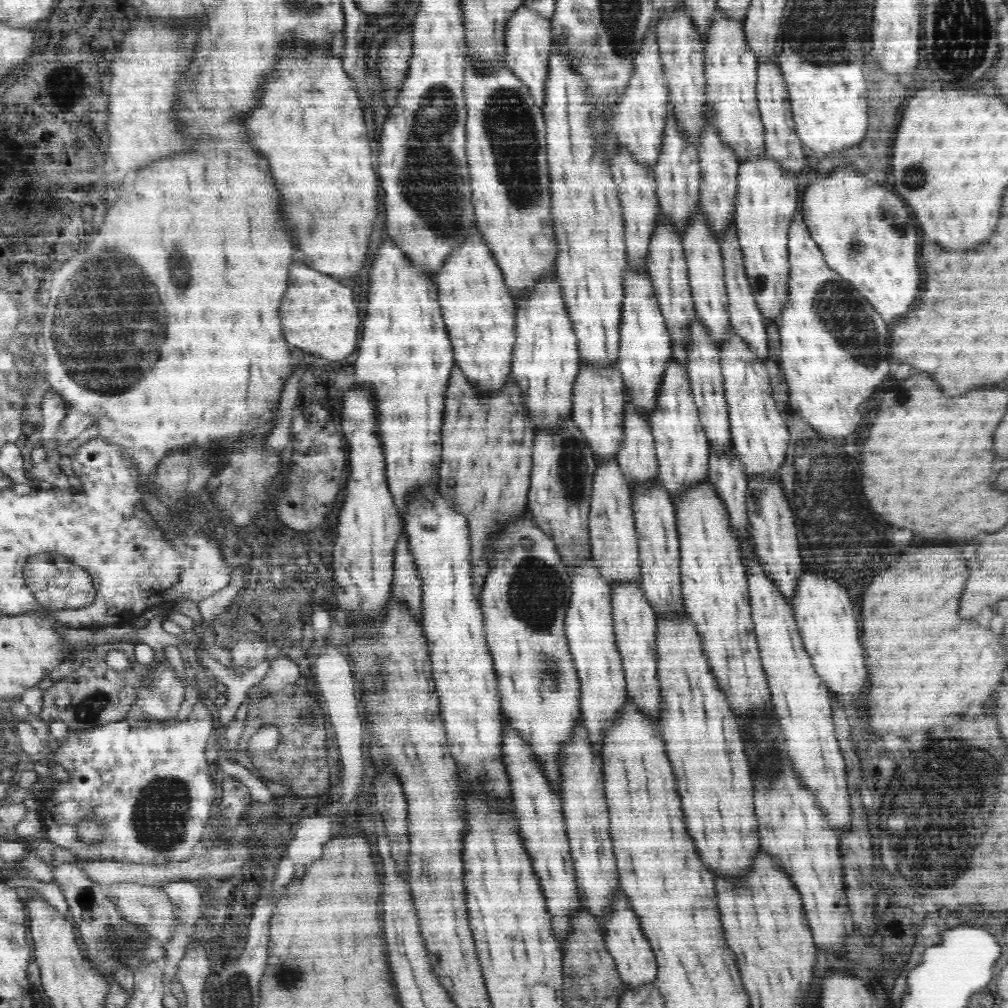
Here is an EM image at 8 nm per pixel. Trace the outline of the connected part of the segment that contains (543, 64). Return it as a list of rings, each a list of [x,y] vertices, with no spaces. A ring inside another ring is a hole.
[[[526,5],[520,6],[507,22],[504,66],[528,86],[534,97],[534,103],[540,108],[546,105],[546,77],[552,43],[551,19],[542,18],[540,14],[528,9]]]

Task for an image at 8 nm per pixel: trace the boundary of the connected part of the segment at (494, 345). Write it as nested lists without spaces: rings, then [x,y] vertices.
[[[477,228],[471,231],[472,238],[463,242],[464,246],[456,250],[456,254],[448,258],[448,262],[444,261],[444,270],[440,270],[440,274],[434,279],[442,318],[452,341],[455,366],[460,367],[460,372],[464,373],[468,384],[476,388],[478,396],[484,397],[488,393],[499,392],[511,376],[511,354],[515,348],[515,312],[518,308],[504,284],[504,277],[496,259],[488,250],[484,237],[480,236],[481,232]]]

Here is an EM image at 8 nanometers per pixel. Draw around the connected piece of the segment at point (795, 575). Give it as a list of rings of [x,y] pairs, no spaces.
[[[749,478],[747,484],[747,501],[749,523],[755,553],[760,559],[760,566],[764,573],[772,579],[776,589],[780,589],[781,596],[794,602],[795,590],[798,589],[799,578],[803,576],[803,560],[797,542],[796,523],[792,514],[792,507],[784,496],[781,480],[776,478],[770,482],[764,478]]]

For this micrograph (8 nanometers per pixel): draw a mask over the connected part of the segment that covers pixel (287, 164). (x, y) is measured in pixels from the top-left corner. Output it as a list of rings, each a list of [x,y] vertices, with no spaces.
[[[284,50],[280,56],[276,74],[272,74],[272,78],[264,82],[264,90],[260,90],[260,106],[256,106],[244,122],[248,122],[252,146],[260,150],[262,158],[268,158],[272,178],[276,178],[276,186],[280,186],[280,194],[284,194],[284,214],[288,214],[292,234],[296,234],[300,242],[298,250],[306,254],[304,264],[322,274],[348,278],[356,274],[366,260],[370,226],[378,214],[380,180],[366,138],[364,112],[336,54],[324,54],[324,50]]]

